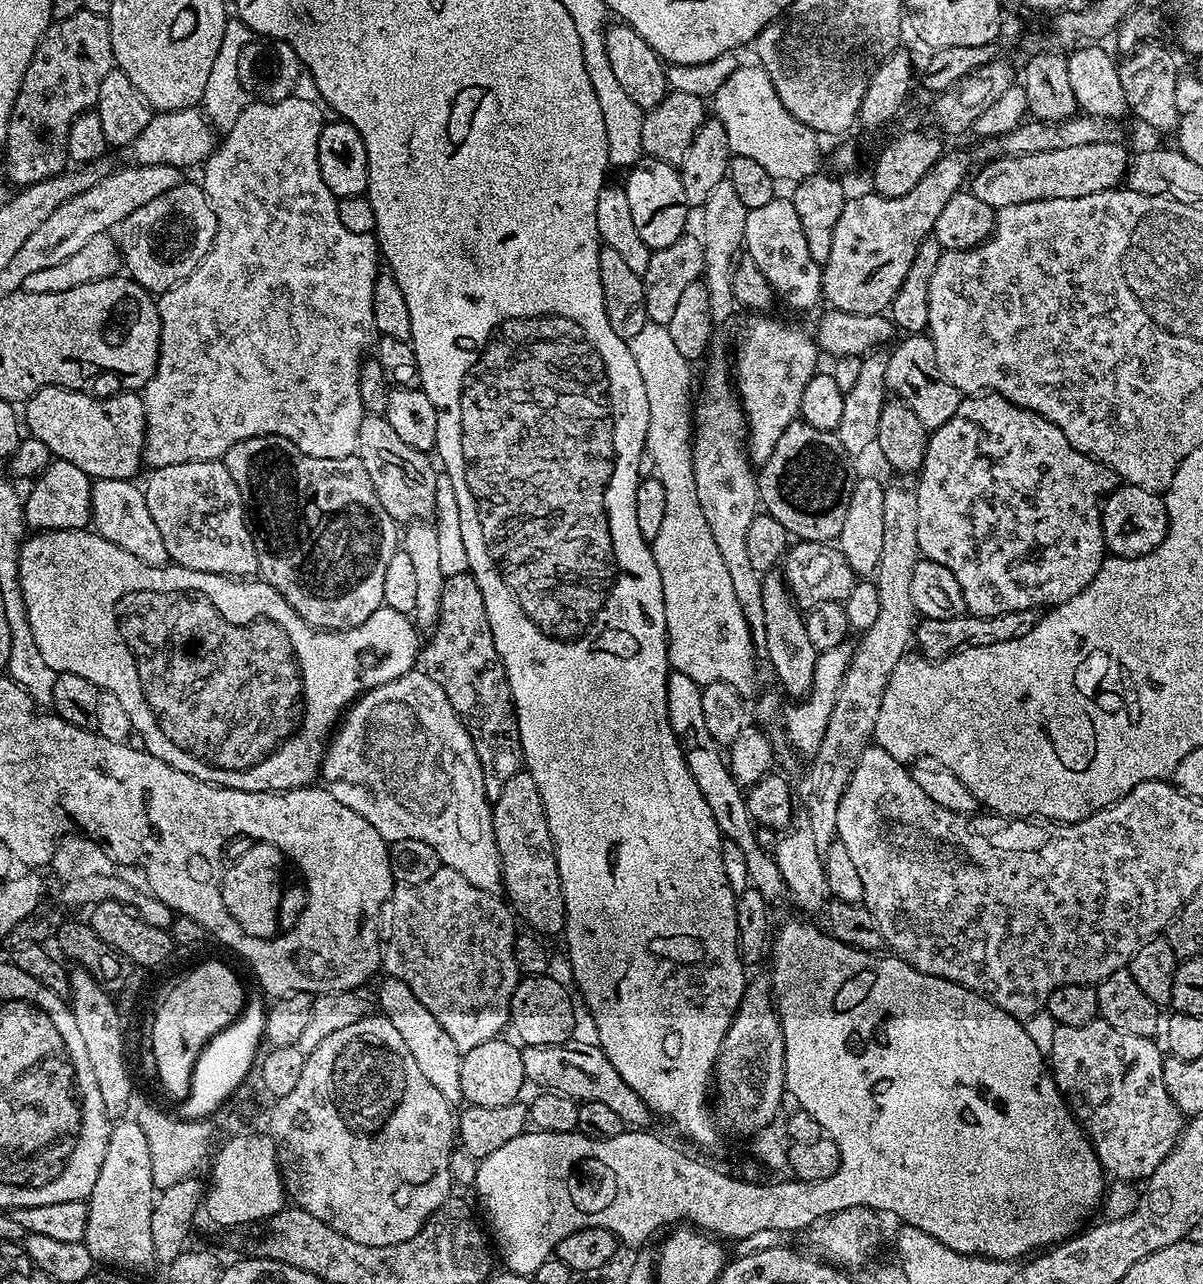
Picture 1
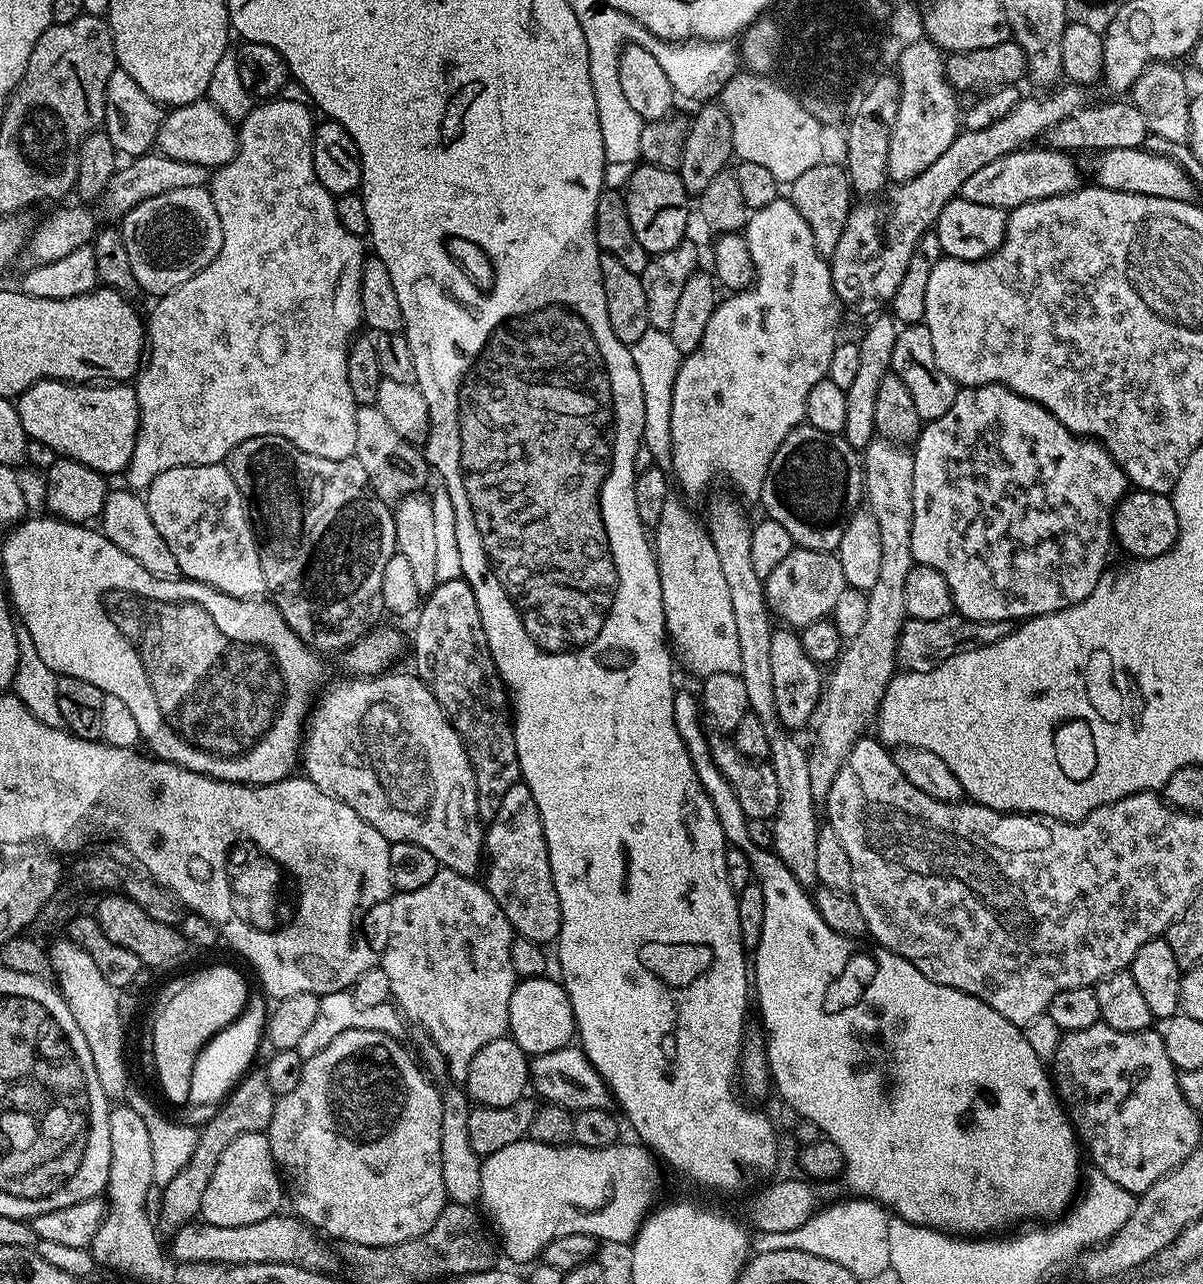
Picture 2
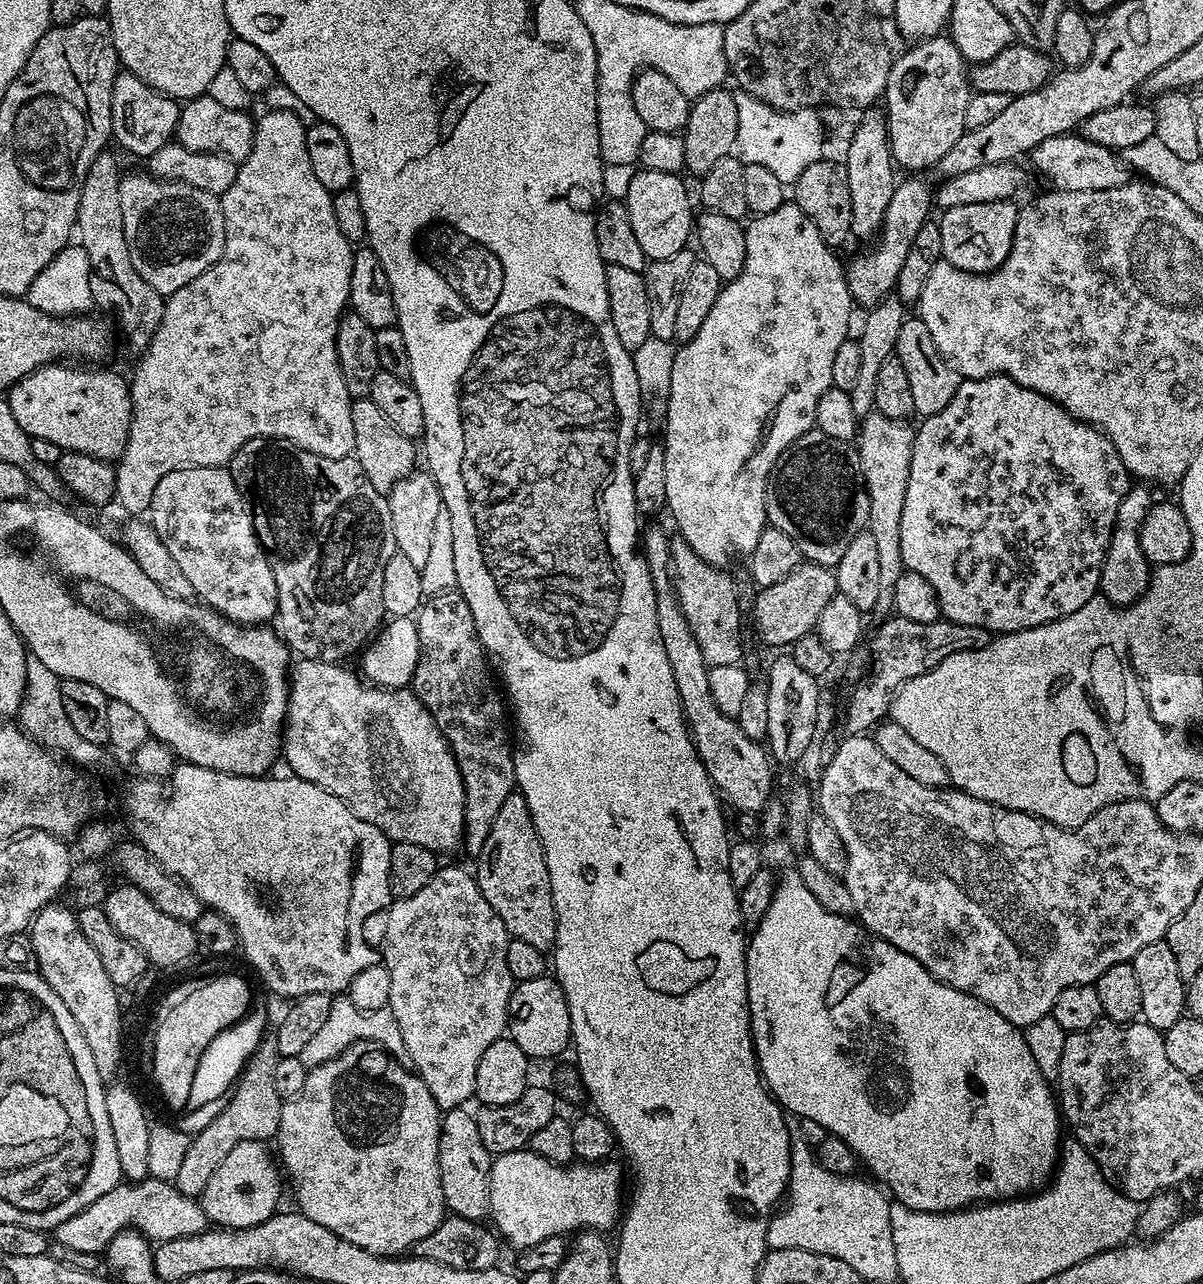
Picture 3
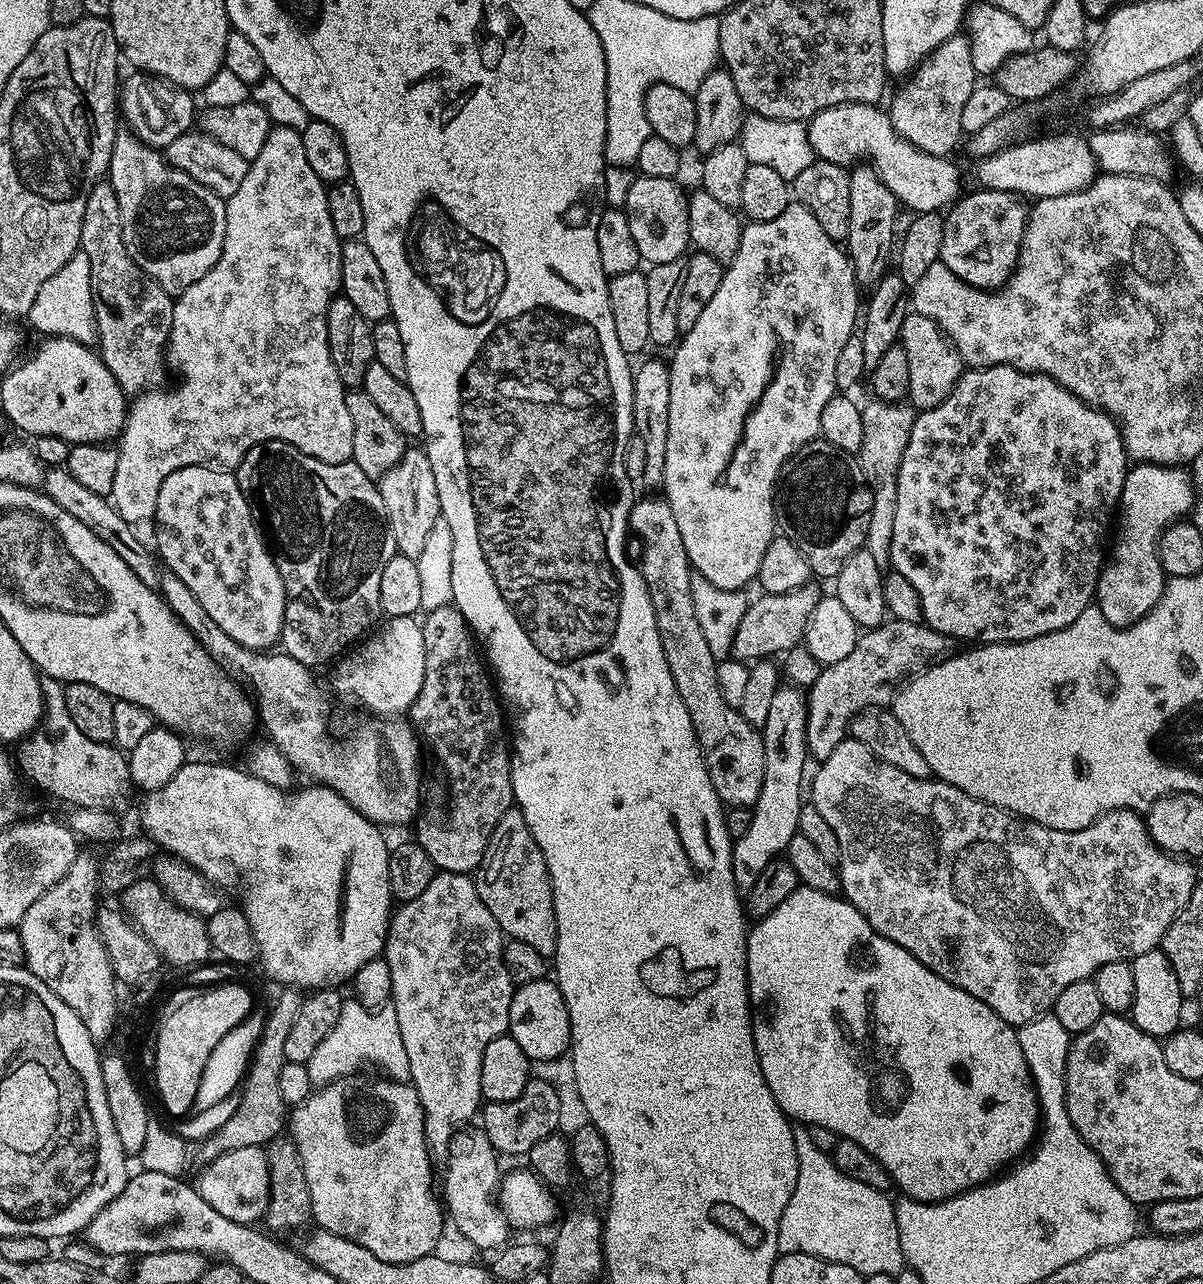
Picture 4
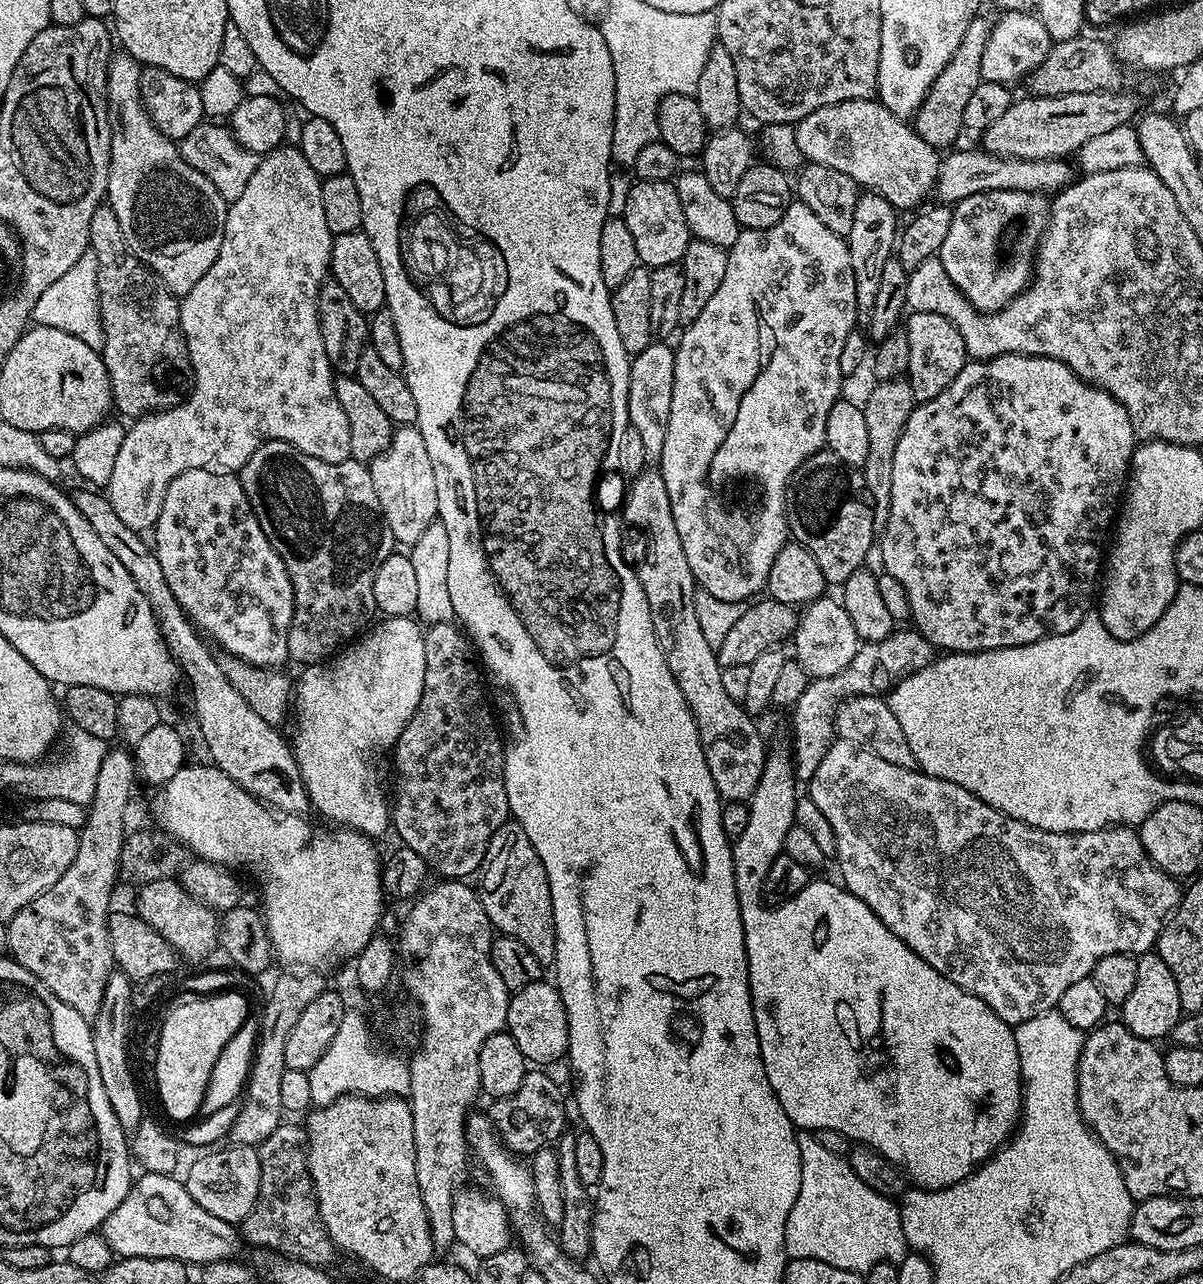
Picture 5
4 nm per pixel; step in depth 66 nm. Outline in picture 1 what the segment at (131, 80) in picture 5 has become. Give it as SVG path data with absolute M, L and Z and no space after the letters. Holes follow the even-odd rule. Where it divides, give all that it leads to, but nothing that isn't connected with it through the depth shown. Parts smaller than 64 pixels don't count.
M185 182L146 202L146 206L138 206L119 225L119 232L118 247L127 275L148 292L159 294L194 274L216 241L216 219L203 187Z

